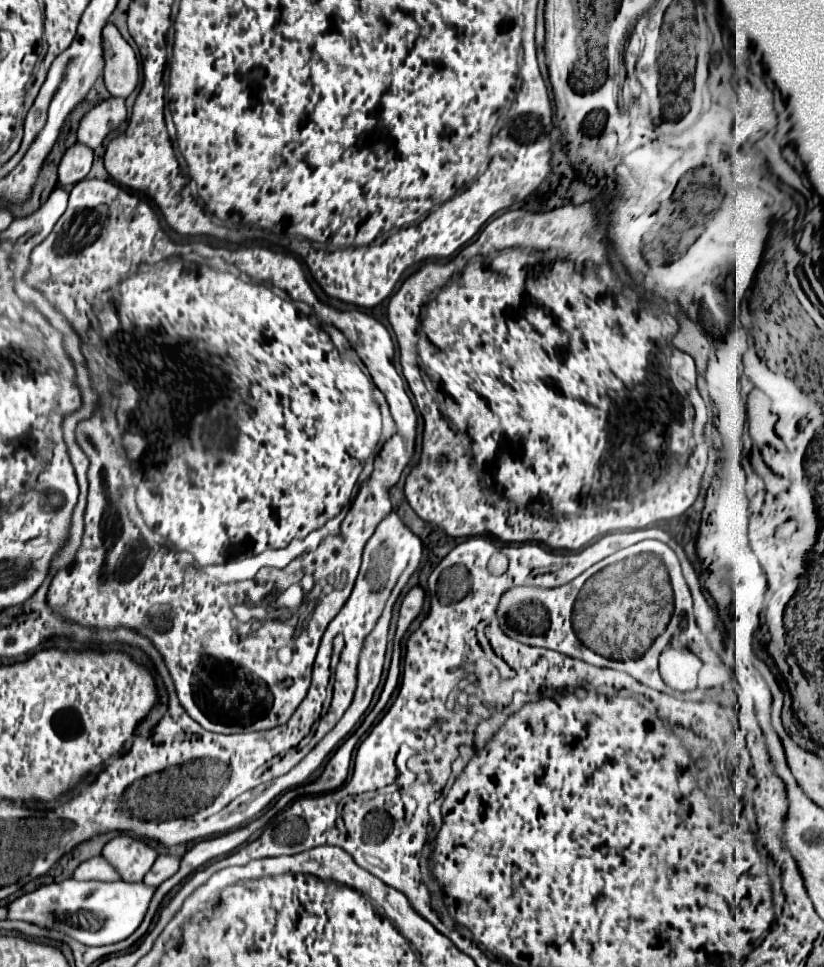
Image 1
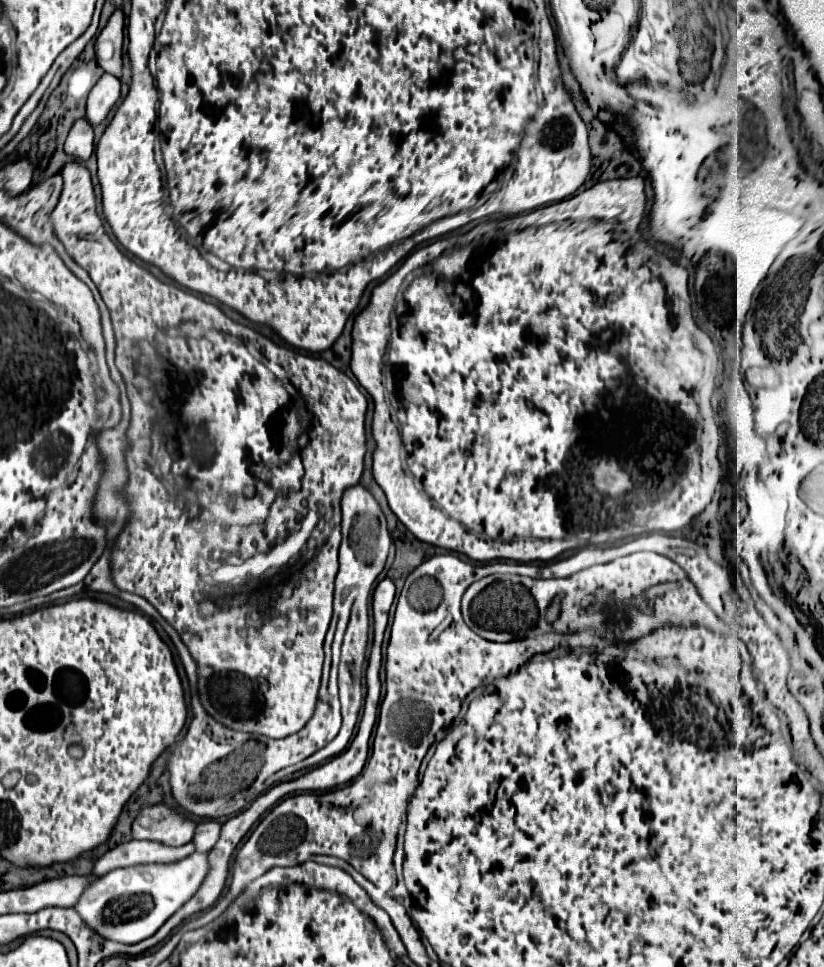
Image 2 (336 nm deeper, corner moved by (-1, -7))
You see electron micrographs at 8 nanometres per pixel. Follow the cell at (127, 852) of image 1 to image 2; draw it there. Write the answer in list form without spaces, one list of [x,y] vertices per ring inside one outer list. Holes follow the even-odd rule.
[[[167,804],[145,806],[133,822],[133,838],[183,846],[193,840],[197,824]]]

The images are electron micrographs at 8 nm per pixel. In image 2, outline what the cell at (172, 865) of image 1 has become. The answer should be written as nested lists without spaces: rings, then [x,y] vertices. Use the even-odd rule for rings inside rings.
[[[207,820],[207,822],[199,824],[195,830],[195,838],[193,838],[197,852],[209,852],[215,846],[215,842],[219,840],[219,834],[221,834],[221,822]]]

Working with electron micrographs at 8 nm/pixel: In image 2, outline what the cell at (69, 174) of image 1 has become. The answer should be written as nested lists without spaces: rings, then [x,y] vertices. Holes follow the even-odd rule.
[[[81,118],[73,124],[67,140],[65,140],[65,152],[73,156],[75,160],[87,160],[93,154],[93,126]]]

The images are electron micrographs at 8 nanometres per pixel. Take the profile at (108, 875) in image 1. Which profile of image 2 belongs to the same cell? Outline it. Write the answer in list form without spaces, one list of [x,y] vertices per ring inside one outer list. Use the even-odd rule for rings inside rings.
[[[131,840],[125,844],[115,846],[105,856],[101,856],[93,868],[93,874],[107,874],[115,868],[127,868],[135,864],[151,864],[151,862],[175,862],[195,852],[195,844],[183,844],[183,846],[167,846],[161,842],[151,840]]]

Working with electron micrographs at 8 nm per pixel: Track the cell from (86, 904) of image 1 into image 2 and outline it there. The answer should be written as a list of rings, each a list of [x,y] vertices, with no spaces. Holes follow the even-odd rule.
[[[193,852],[191,856],[177,860],[173,864],[137,864],[131,868],[119,868],[111,870],[107,876],[101,876],[95,884],[87,888],[87,892],[79,898],[75,910],[99,932],[99,936],[107,940],[115,940],[121,944],[137,944],[149,936],[153,936],[167,918],[171,918],[187,900],[195,896],[195,892],[201,888],[205,876],[209,872],[209,852]]]

